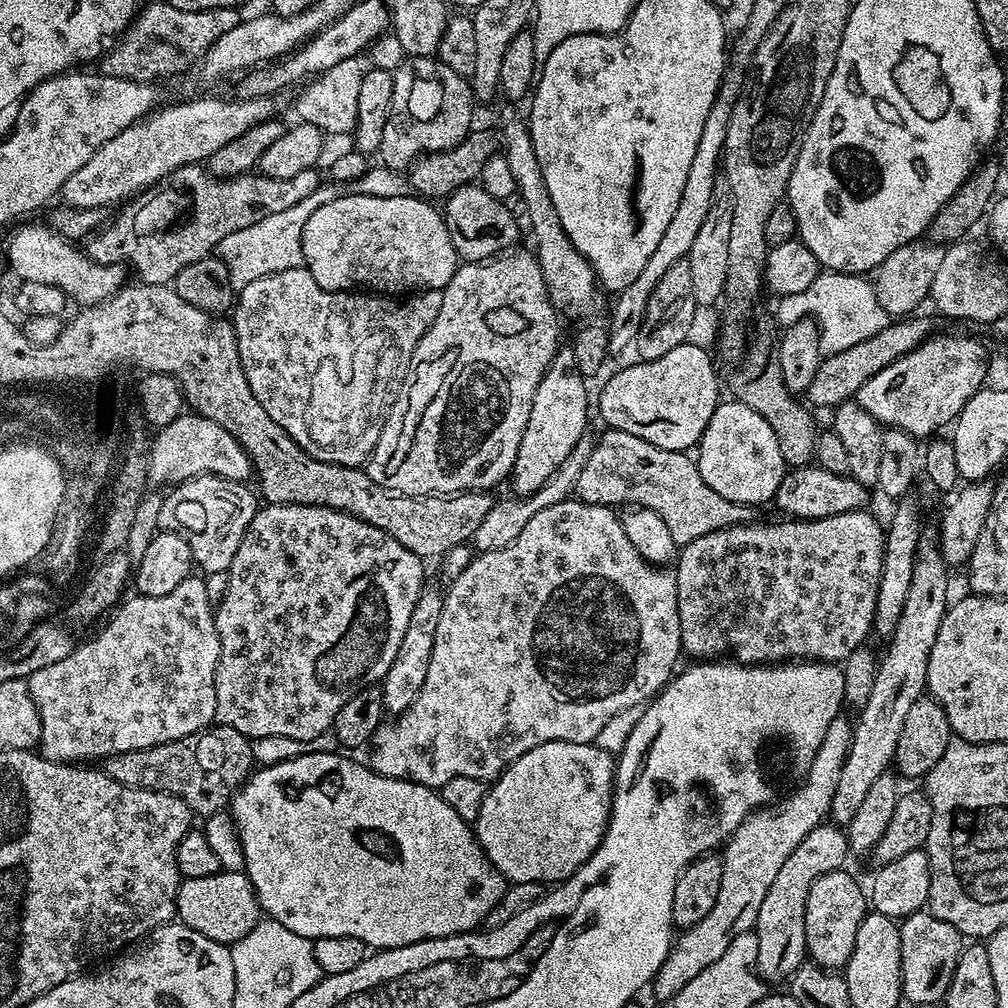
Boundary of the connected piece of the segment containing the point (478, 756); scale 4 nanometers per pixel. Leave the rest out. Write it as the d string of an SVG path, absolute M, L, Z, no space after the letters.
M569 498L558 502L554 506L546 506L546 510L538 510L538 514L534 514L534 518L530 518L530 522L526 522L526 527L522 529L522 534L518 534L518 538L514 538L514 542L510 542L510 546L502 546L502 550L490 550L473 555L473 560L457 574L452 580L452 585L446 588L444 592L444 605L442 606L442 618L438 618L438 634L434 634L434 650L430 650L430 670L426 670L426 682L422 682L422 690L418 694L414 703L404 712L399 713L395 718L385 719L377 728L376 733L372 735L370 741L370 749L372 753L366 757L367 763L378 774L382 774L386 778L394 778L395 780L409 780L415 784L421 784L427 788L435 788L439 790L446 782L450 782L450 778L458 778L465 776L466 778L478 778L485 782L491 782L497 776L501 776L506 769L518 758L522 758L522 754L526 754L526 750L534 750L534 746L542 746L546 742L578 742L579 744L591 744L595 741L598 730L602 730L602 726L606 726L606 722L610 722L610 718L614 718L614 714L618 714L627 708L634 708L643 705L645 702L651 701L653 697L659 693L660 689L672 679L674 671L677 669L676 659L682 656L680 647L680 619L678 618L678 590L676 589L675 571L669 570L664 566L650 564L644 560L638 550L634 548L621 524L621 517L613 511L611 507L603 504L587 504L579 498Z

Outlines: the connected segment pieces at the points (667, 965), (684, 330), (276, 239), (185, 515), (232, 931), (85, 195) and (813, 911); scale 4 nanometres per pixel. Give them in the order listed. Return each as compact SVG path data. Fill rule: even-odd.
M838 715L834 722L830 722L830 730L826 730L822 746L818 746L804 779L793 787L796 789L775 806L750 812L738 830L732 833L731 840L723 849L722 887L718 890L714 910L710 910L710 914L706 914L698 926L683 929L675 937L668 957L650 985L650 992L657 996L657 1001L663 1002L678 994L678 990L682 990L690 978L702 974L702 970L713 962L718 962L726 946L730 946L738 934L755 929L758 910L762 910L762 898L766 898L766 890L770 890L778 870L782 870L782 862L786 862L786 858L794 854L810 830L814 830L831 813L834 790L838 790L838 778L842 775L844 759L848 757L848 747L852 741L853 725L846 716Z
M687 259L674 262L658 278L658 284L650 294L650 300L646 302L646 314L642 326L638 330L634 341L637 357L640 360L657 360L662 358L662 354L670 354L674 346L685 343L692 332L692 323L696 320L698 305L694 300L693 278L690 275L690 266Z
M322 184L295 206L270 214L260 222L238 229L222 239L216 247L216 252L218 258L227 266L228 284L232 290L239 292L250 282L254 282L255 278L264 277L266 274L301 267L304 261L301 236L306 220L333 198L334 192L331 192L326 184Z
M208 473L182 480L173 485L167 495L163 495L157 527L163 531L186 533L195 567L201 573L221 575L228 570L245 536L245 530L258 511L257 495L248 487L241 481L223 479Z
M223 870L207 874L204 878L181 879L176 895L176 916L179 923L190 930L198 930L198 934L229 946L246 938L246 934L250 934L262 919L260 903L248 873Z
M210 94L159 107L104 143L93 158L67 179L60 191L63 201L72 208L98 209L121 203L179 167L206 162L210 154L244 134L251 125L273 119L280 106L272 94L254 99L231 98L230 101L206 95Z
M848 870L827 872L817 878L806 894L806 946L811 963L829 970L843 969L854 950L854 938L858 938L858 926L869 911L866 892L848 873Z

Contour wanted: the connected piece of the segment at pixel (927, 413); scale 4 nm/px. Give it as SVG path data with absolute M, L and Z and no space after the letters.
M933 334L886 370L878 370L856 391L854 401L881 426L900 429L915 438L928 438L939 433L939 428L947 429L972 395L985 387L989 357L983 342L972 336Z

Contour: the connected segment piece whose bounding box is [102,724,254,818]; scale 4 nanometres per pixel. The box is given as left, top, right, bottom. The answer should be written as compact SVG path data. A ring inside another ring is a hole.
M222 724L186 734L186 738L178 738L174 742L106 756L102 761L102 771L114 778L114 782L122 782L122 786L149 788L182 798L182 802L186 802L188 809L197 817L207 818L225 811L236 791L252 775L254 748L247 736Z

